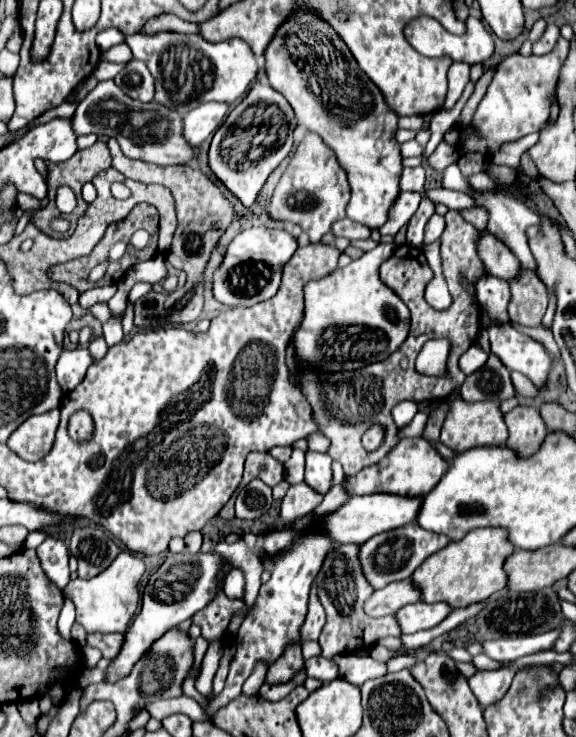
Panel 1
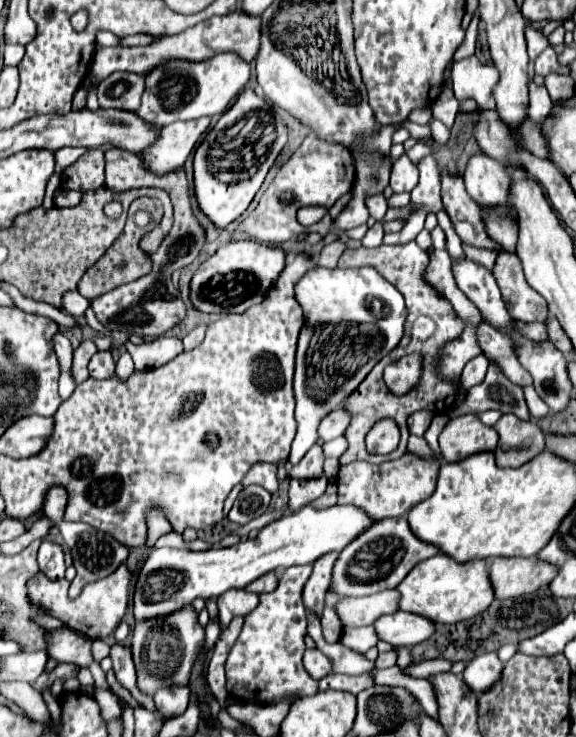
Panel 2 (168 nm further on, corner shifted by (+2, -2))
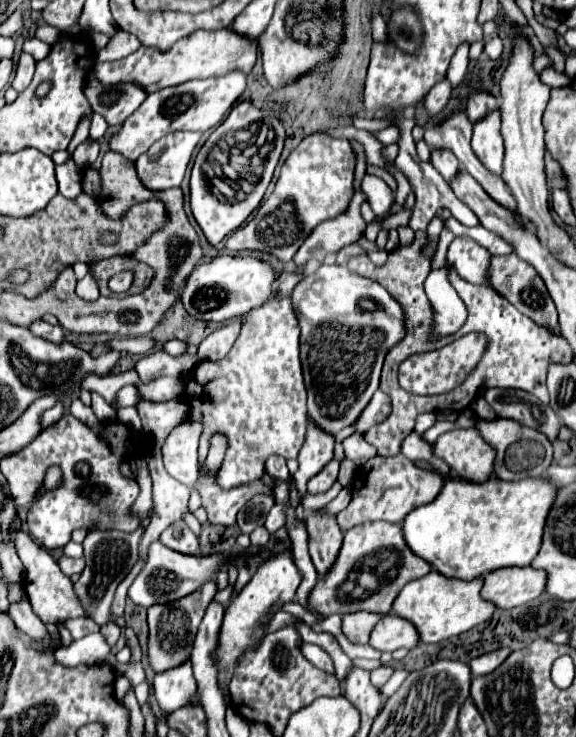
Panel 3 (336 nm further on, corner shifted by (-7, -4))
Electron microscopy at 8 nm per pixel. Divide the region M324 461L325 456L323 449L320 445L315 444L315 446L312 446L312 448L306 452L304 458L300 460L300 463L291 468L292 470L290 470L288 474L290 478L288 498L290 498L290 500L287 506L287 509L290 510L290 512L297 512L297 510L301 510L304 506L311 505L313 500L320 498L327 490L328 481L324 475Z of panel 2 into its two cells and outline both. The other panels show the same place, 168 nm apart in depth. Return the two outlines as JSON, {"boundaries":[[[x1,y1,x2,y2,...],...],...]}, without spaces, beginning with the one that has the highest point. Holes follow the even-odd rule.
{"boundaries":[[[315,444,306,452,300,463,291,468,292,470,290,470,288,476,290,479,300,480,321,478,321,476,325,476,323,470,324,461,323,449,320,445]],[[325,476,321,478,300,480,290,479,288,488,288,502,287,509,290,512,297,512,304,506,309,506,313,500,317,500,327,490,327,479]]]}

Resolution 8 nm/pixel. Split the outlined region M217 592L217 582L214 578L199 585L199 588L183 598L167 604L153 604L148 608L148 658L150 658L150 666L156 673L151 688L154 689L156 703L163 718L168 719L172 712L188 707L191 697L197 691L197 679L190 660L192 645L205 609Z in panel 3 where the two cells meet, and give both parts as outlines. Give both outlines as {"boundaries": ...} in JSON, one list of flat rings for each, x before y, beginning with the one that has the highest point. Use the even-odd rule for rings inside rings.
{"boundaries":[[[214,578,199,585,199,588,183,598,167,604,153,604,148,608,148,658,155,673,170,670,175,668,175,665,183,664,183,661,190,659,200,620,203,619,205,609,213,601,217,592,217,582]],[[187,659,175,668,156,673,151,688,154,689,163,718,168,719,172,712,180,711,190,705,191,697,197,691,192,660]]]}

